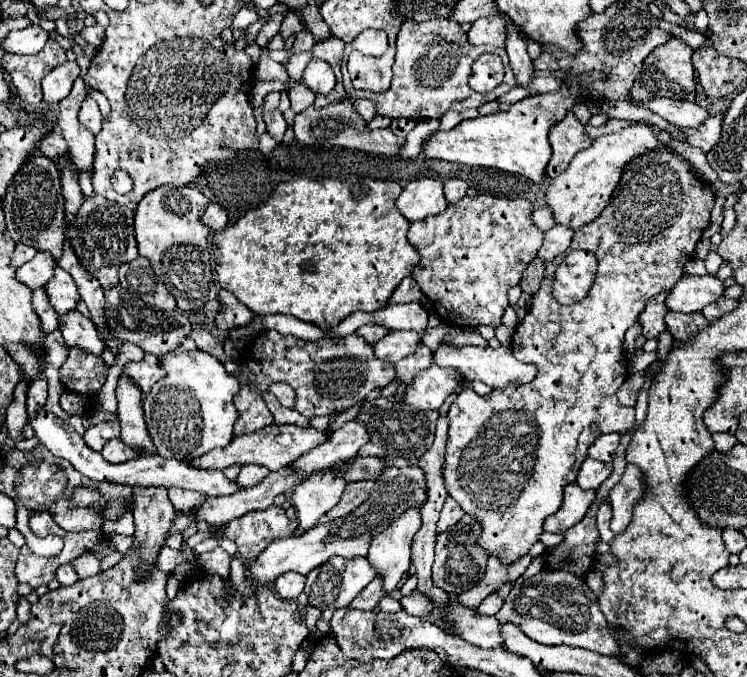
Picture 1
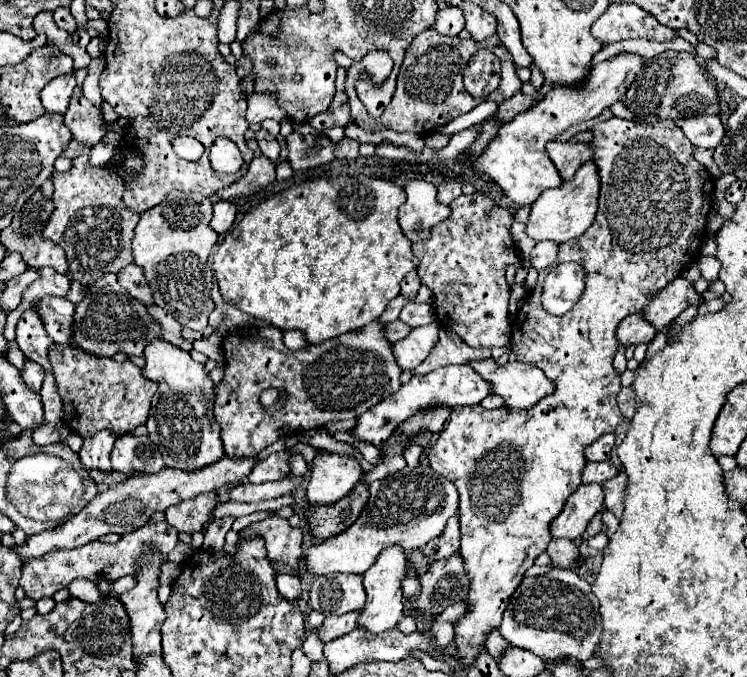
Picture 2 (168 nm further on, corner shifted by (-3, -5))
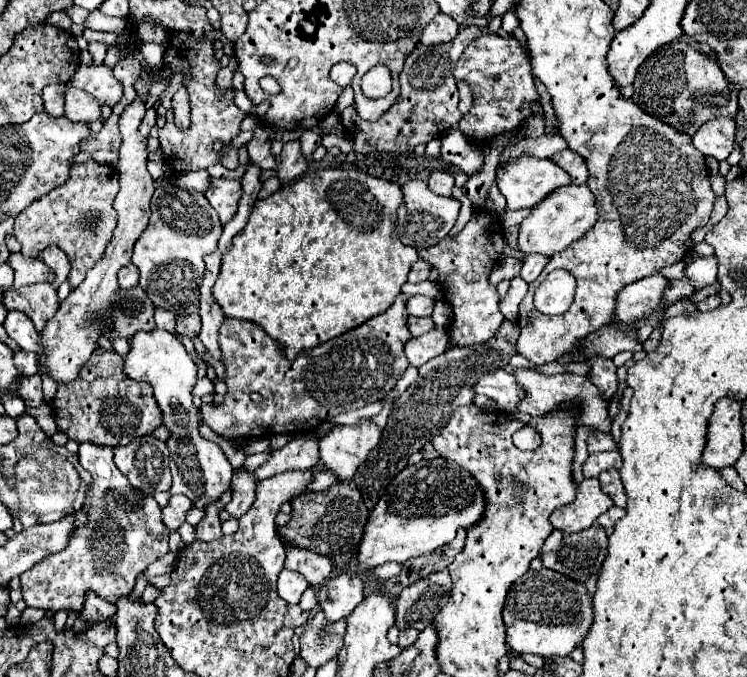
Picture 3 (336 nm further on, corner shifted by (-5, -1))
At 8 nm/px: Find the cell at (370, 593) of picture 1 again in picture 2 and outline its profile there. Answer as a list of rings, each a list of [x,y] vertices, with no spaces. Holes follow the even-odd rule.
[[[352,611],[342,617],[326,617],[318,629],[318,639],[322,643],[328,643],[328,641],[334,641],[334,639],[350,633],[356,627],[356,619],[358,619],[358,611]]]

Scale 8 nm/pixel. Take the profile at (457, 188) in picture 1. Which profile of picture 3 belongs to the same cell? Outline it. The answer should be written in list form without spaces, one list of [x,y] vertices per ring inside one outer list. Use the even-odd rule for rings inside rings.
[[[434,171],[428,179],[428,185],[430,185],[430,191],[434,191],[436,195],[450,197],[452,187],[454,187],[454,175],[446,173],[446,171]]]

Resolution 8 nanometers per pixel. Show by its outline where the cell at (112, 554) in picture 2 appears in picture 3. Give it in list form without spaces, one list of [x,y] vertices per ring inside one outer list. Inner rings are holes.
[[[80,443],[80,463],[92,475],[92,489],[86,495],[86,511],[90,515],[90,523],[86,527],[78,527],[70,545],[54,555],[36,563],[30,571],[20,575],[24,601],[30,607],[40,607],[46,611],[82,611],[84,593],[94,591],[102,599],[116,603],[118,597],[124,597],[132,591],[136,577],[154,561],[164,557],[168,549],[166,527],[162,527],[160,505],[154,497],[146,497],[142,511],[132,513],[120,507],[114,499],[106,497],[106,491],[122,491],[124,495],[132,493],[128,479],[120,473],[114,463],[112,447],[98,447],[96,443]]]

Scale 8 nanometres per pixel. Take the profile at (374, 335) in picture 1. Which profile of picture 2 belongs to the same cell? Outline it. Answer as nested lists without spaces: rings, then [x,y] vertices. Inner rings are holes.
[[[396,319],[394,323],[388,323],[388,325],[384,327],[384,331],[386,331],[388,341],[390,341],[390,343],[396,343],[396,341],[400,341],[400,339],[408,337],[408,335],[410,335],[410,331],[412,331],[412,327],[410,327],[410,325],[406,325],[406,323],[402,323],[400,319]]]

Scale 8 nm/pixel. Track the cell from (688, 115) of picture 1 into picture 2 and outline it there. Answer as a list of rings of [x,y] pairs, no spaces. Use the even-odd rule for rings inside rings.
[[[700,115],[696,119],[680,119],[676,125],[684,131],[694,147],[716,149],[726,133],[718,115]]]

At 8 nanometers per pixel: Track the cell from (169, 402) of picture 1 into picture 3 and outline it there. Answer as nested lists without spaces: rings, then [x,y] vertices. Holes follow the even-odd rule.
[[[154,329],[148,333],[138,331],[132,339],[130,355],[124,359],[124,373],[134,381],[146,381],[152,385],[154,397],[162,411],[164,427],[170,431],[166,445],[170,447],[172,487],[168,495],[182,493],[190,497],[196,507],[206,507],[216,501],[230,487],[234,467],[226,459],[220,445],[206,441],[198,431],[202,417],[192,401],[192,387],[198,381],[198,367],[186,347],[164,329]]]

